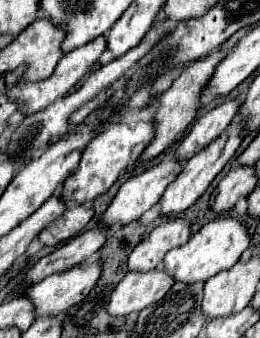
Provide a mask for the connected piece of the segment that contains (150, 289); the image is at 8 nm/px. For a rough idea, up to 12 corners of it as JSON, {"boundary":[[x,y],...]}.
{"boundary":[[166,270],[128,272],[108,314],[128,316],[158,302],[174,284]]}

